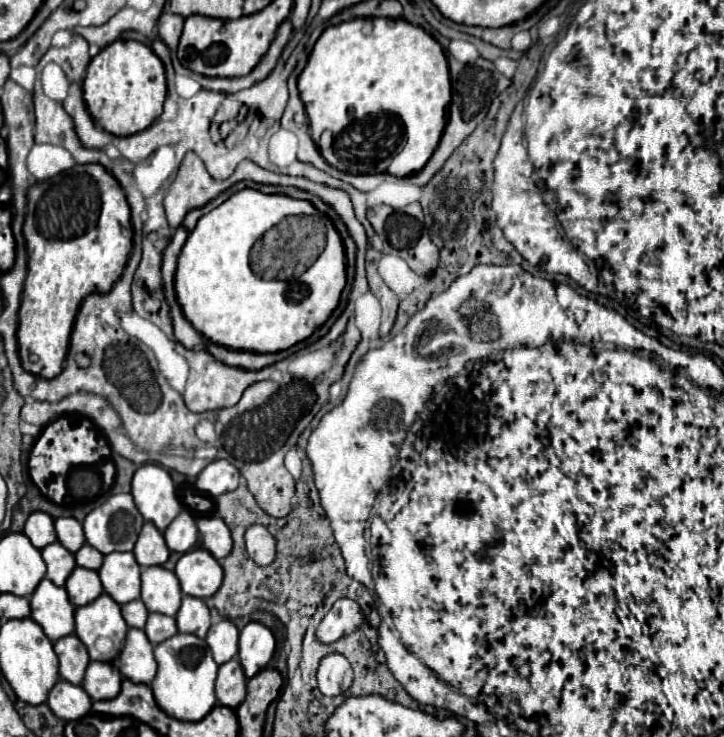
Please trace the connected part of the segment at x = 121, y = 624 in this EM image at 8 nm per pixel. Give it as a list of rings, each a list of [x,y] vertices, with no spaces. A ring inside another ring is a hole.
[[[105,593],[93,603],[75,609],[75,635],[85,643],[91,661],[113,661],[121,653],[127,625],[121,617],[121,607]],[[99,639],[111,641],[109,651],[99,651]]]

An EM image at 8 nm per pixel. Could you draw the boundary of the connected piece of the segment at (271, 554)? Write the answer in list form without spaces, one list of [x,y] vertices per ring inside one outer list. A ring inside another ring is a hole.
[[[253,525],[245,533],[247,553],[257,565],[269,565],[275,559],[275,539],[263,525]]]

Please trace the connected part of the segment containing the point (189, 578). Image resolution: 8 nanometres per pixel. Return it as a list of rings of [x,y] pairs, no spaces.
[[[205,549],[187,551],[175,567],[175,575],[181,583],[185,595],[207,599],[211,597],[223,581],[223,569]]]

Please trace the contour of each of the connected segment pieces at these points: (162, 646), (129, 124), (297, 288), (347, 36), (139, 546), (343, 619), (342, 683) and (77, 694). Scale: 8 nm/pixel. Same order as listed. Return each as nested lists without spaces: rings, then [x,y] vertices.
[[[177,633],[173,635],[173,639],[167,639],[165,643],[159,643],[155,647],[155,659],[157,659],[157,675],[151,683],[151,689],[157,699],[157,705],[167,715],[173,715],[173,719],[201,721],[217,703],[213,691],[213,683],[217,677],[217,663],[213,661],[205,639]]]
[[[117,39],[89,63],[83,81],[83,99],[97,125],[111,135],[135,135],[147,129],[161,113],[167,95],[161,59],[139,41]]]
[[[241,189],[235,195],[231,195],[225,203],[221,203],[211,213],[203,215],[197,221],[197,227],[189,233],[181,255],[177,259],[177,271],[175,271],[175,293],[177,301],[183,309],[183,315],[187,321],[209,341],[237,349],[237,351],[255,351],[255,353],[277,353],[283,349],[293,347],[295,343],[307,339],[317,327],[321,327],[327,317],[333,313],[333,309],[339,303],[341,291],[345,287],[345,253],[339,233],[333,229],[331,221],[329,225],[329,241],[325,251],[317,257],[317,261],[293,281],[263,281],[255,279],[255,275],[249,269],[249,251],[253,243],[269,231],[273,225],[277,225],[281,219],[289,215],[301,215],[301,213],[317,213],[317,209],[299,199],[291,199],[285,195],[265,195],[255,189]]]
[[[363,17],[327,27],[317,39],[297,85],[313,141],[317,143],[325,129],[333,133],[331,149],[321,151],[323,159],[335,169],[353,175],[391,173],[407,177],[423,169],[445,129],[451,101],[449,69],[441,45],[421,27],[405,19]]]
[[[145,523],[139,533],[139,539],[135,543],[133,555],[135,555],[137,563],[143,567],[163,565],[169,559],[169,549],[165,545],[163,533],[157,531],[151,523]]]
[[[339,599],[333,609],[323,617],[323,621],[317,627],[317,641],[319,643],[333,643],[339,637],[343,637],[345,633],[355,631],[361,623],[363,623],[363,613],[359,609],[359,605],[351,599]]]
[[[333,653],[321,659],[317,681],[323,695],[343,695],[353,683],[353,669],[343,655]]]
[[[57,681],[49,693],[47,705],[63,721],[75,721],[89,713],[91,699],[81,685],[71,685],[67,681]]]

